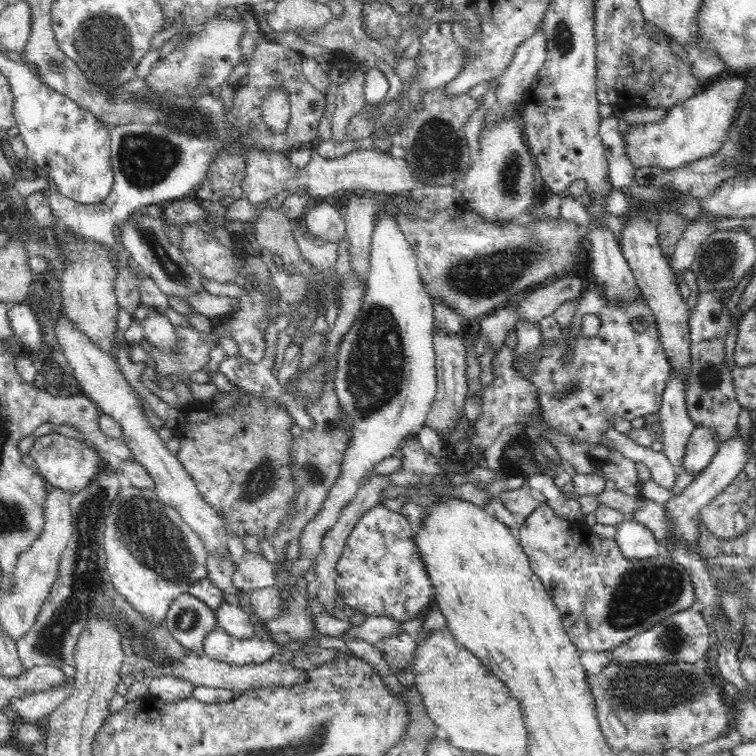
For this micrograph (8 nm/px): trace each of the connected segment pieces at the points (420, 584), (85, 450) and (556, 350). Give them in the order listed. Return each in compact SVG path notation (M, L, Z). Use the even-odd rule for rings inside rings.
M381 504L374 506L361 516L360 522L356 524L347 538L340 560L337 562L338 574L335 585L337 592L341 598L344 598L348 606L361 611L366 617L370 615L385 616L398 622L418 618L418 612L430 604L433 588L426 565L420 557L414 532L415 528L404 515L392 512Z
M52 432L37 438L34 446L29 451L29 456L36 461L37 472L44 477L48 486L58 487L68 493L79 494L90 482L96 480L96 474L105 466L110 466L96 449L87 446L76 438L68 438Z
M595 288L589 289L581 295L574 320L572 320L572 334L566 336L563 333L554 341L540 342L540 346L533 355L525 356L521 361L513 365L517 372L522 372L525 378L531 380L538 390L538 399L542 408L543 420L549 428L557 430L565 436L570 436L575 442L588 442L590 445L600 445L605 436L605 430L612 428L610 420L619 416L625 422L634 421L646 414L659 412L663 404L663 393L671 376L671 365L668 355L660 342L659 330L647 301L642 294L638 300L630 300L630 304L608 304ZM586 314L596 314L600 319L601 326L596 336L582 336L582 318ZM644 317L646 320L645 330L637 332L632 327L634 318ZM568 339L574 339L574 348L568 348ZM566 351L572 351L572 360L563 364L561 359Z

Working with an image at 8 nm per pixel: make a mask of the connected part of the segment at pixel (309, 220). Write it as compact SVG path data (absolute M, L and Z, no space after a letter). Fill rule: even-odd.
M331 198L314 199L303 216L305 229L316 241L339 243L346 236L345 219Z

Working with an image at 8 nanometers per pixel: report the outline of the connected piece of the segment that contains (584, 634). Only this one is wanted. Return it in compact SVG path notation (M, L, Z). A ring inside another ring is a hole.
M547 503L540 504L525 518L517 537L530 559L530 566L548 589L558 607L563 627L572 643L584 657L591 652L611 651L652 628L670 615L698 606L690 575L681 564L674 564L668 555L647 559L630 559L621 554L614 538L603 538L594 533L594 546L588 543L591 526L583 520L574 521L556 515Z

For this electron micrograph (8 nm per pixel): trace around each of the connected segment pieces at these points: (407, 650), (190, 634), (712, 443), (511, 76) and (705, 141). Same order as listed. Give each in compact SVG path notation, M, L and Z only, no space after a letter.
M398 632L375 646L391 667L404 669L413 664L417 640L412 639L407 632Z
M188 592L172 600L164 622L171 636L194 653L201 653L206 636L218 628L215 611Z
M696 427L692 432L681 468L690 474L699 475L712 462L719 445L714 439L714 433L708 427Z
M542 28L534 36L524 40L507 69L501 74L497 86L497 101L484 115L485 124L504 120L506 112L514 108L514 102L522 102L525 91L538 76L547 57L547 40Z
M742 78L724 80L712 87L705 84L686 102L671 106L659 123L631 124L623 135L626 157L636 168L660 167L674 170L700 158L714 156L726 140L741 100L749 90Z

